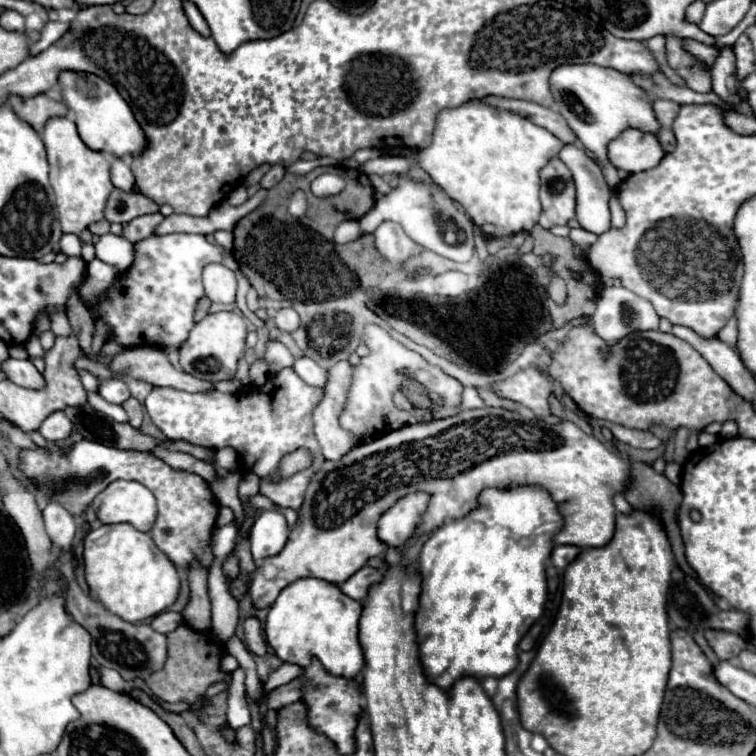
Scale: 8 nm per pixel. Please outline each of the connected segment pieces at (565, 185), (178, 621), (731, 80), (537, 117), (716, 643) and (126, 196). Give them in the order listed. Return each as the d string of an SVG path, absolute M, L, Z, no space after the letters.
M557 157L541 169L541 203L543 213L537 221L541 227L567 225L567 221L575 217L575 185L571 171Z
M163 611L163 613L159 613L157 617L153 617L151 627L153 627L155 631L159 631L159 633L171 633L171 631L175 631L179 625L183 625L183 623L185 623L185 619L183 619L181 613Z
M723 45L717 47L719 55L711 67L711 77L713 77L713 91L731 103L739 103L737 95L737 75L735 75L735 53L733 47Z
M485 97L483 101L493 105L493 107L509 109L509 111L515 111L515 113L527 117L535 125L541 125L547 131L551 131L553 135L557 135L563 143L575 143L577 141L577 135L573 135L573 129L565 123L565 119L561 119L561 115L549 107L543 107L539 103L519 101L519 99L503 99L503 97Z
M709 629L705 631L705 639L709 643L709 647L715 651L715 655L719 659L733 659L741 653L743 649L743 639L735 633L727 633L727 631L715 631L715 629Z
M113 189L107 205L105 205L105 219L109 223L129 223L131 219L145 215L145 213L157 213L159 205L153 203L147 195L141 195L141 191L121 191Z

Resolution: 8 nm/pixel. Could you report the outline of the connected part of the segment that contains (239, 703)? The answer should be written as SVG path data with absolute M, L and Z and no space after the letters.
M239 667L239 669L233 673L231 687L229 687L229 711L227 711L227 721L229 721L233 727L251 725L251 713L249 713L247 699L245 699L243 679L245 679L245 673L243 673L243 669Z

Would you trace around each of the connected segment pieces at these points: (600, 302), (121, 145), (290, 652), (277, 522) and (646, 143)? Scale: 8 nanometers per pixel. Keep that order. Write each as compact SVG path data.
M603 287L597 295L597 311L591 315L591 321L595 333L607 343L617 343L635 329L659 329L659 315L653 305L625 287Z
M61 71L57 89L63 95L63 103L75 113L75 123L77 123L81 139L93 151L107 151L115 157L125 157L125 155L143 151L145 135L139 123L133 119L131 107L125 103L125 99L117 93L117 89L111 83L103 81L101 77L93 73L85 75L85 73L75 73L75 71Z
M297 579L281 591L269 607L265 621L265 637L281 661L307 667L317 657L325 669L339 677L357 677L365 665L359 643L361 601L349 599L337 585L323 579Z
M277 507L261 509L249 531L253 559L261 561L265 557L277 555L285 547L287 537L289 537L289 527L285 515Z
M635 127L623 131L613 143L609 143L609 161L627 173L639 173L657 167L665 157L665 147L657 135L645 135Z

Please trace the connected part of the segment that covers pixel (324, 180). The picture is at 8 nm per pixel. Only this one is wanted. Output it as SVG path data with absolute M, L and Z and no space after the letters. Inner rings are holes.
M323 174L312 182L312 193L318 197L338 194L344 188L344 179L331 174Z

